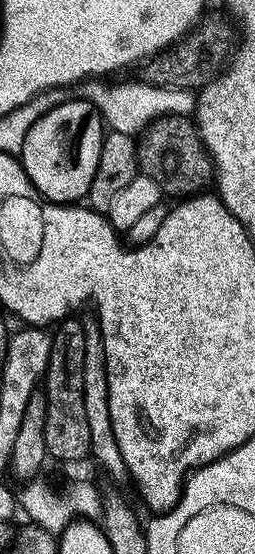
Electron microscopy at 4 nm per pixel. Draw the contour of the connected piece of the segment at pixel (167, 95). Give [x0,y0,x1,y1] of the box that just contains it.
[82,80,196,136]

